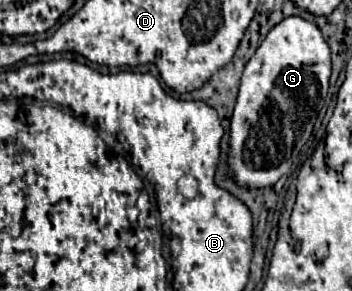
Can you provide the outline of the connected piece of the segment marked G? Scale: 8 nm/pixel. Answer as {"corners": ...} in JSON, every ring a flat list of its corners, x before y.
{"corners":[[287,16,269,30,243,70,231,118,229,164,237,184,247,188,271,186,293,168,325,104,329,76,331,50,315,22,301,16]]}

